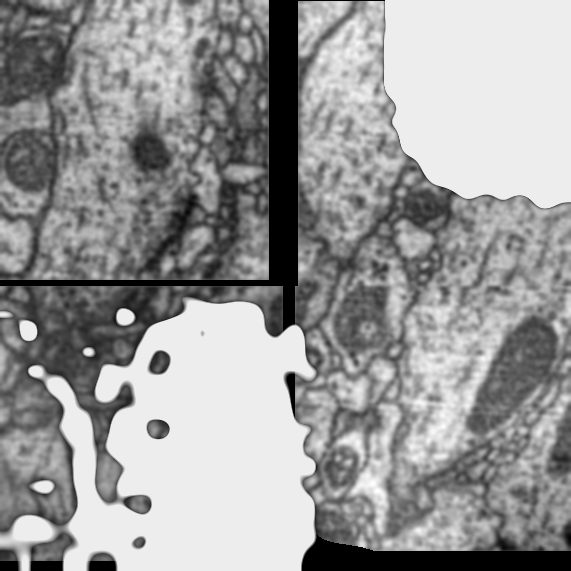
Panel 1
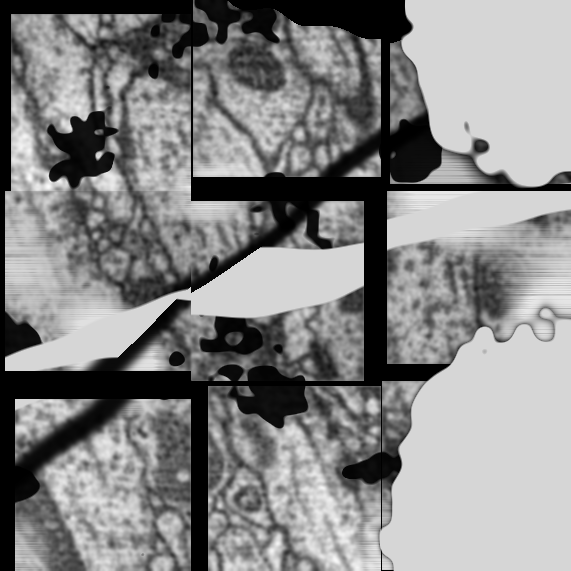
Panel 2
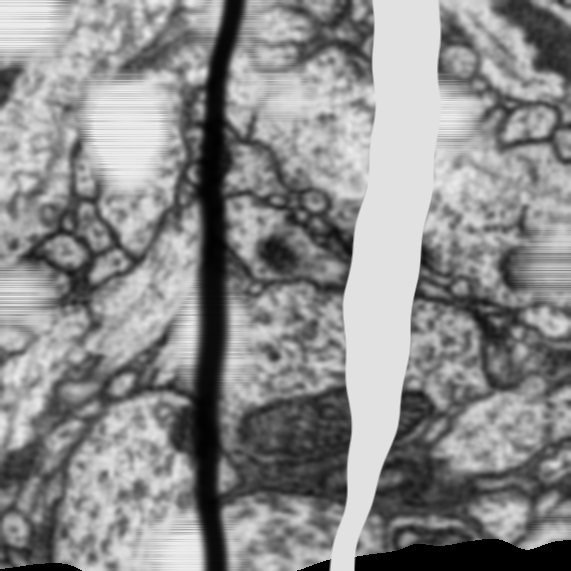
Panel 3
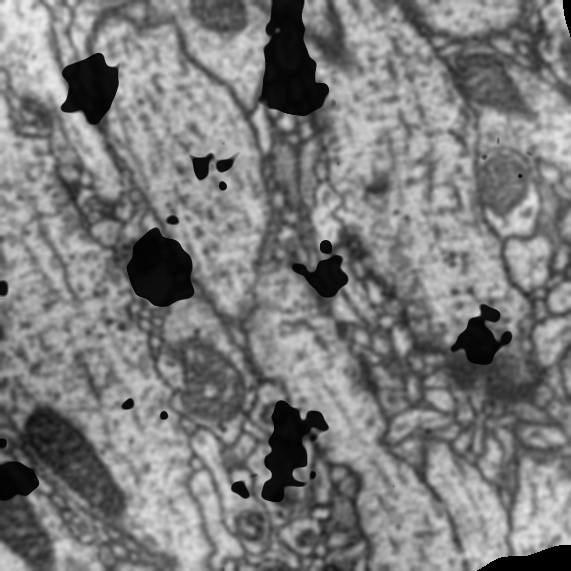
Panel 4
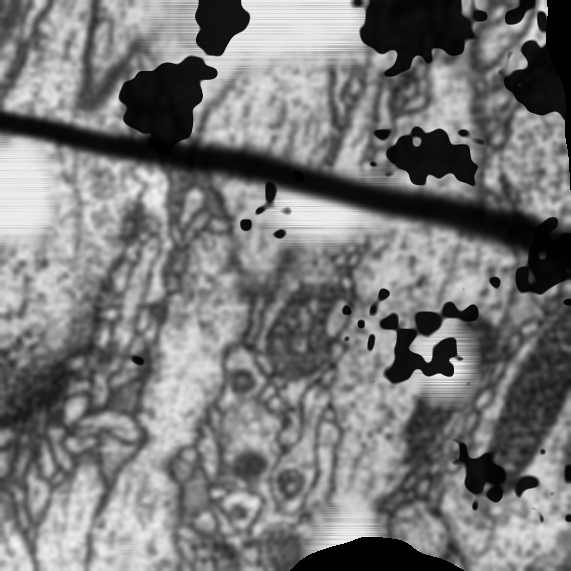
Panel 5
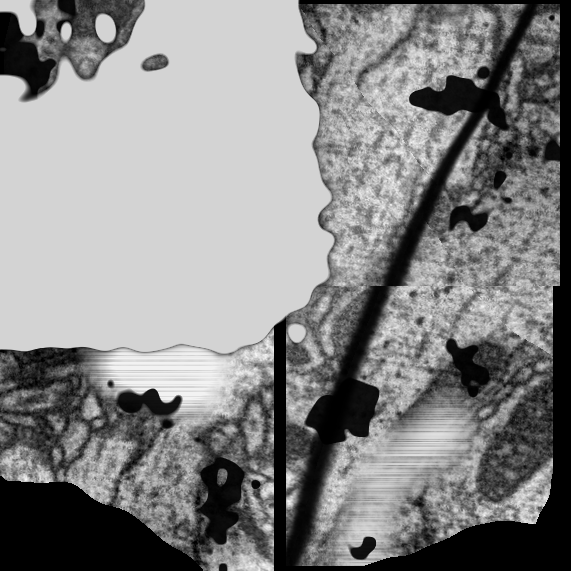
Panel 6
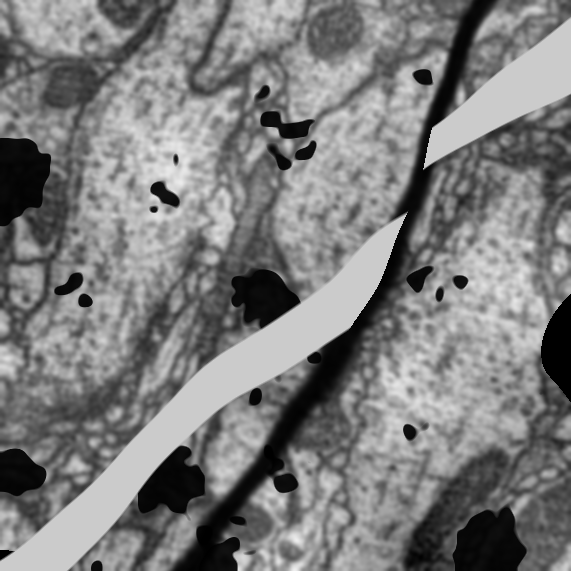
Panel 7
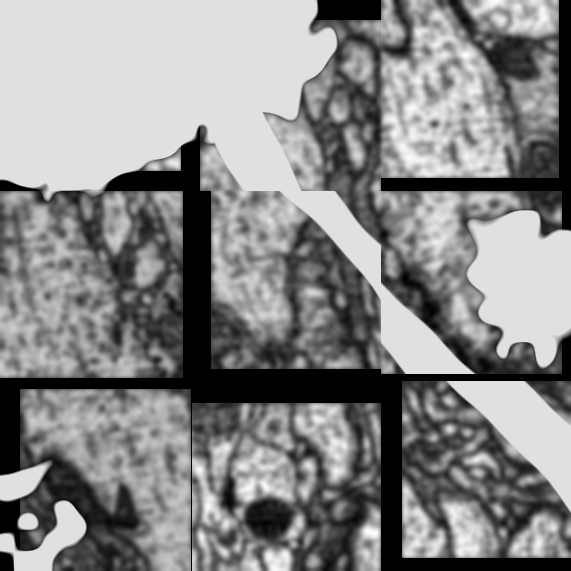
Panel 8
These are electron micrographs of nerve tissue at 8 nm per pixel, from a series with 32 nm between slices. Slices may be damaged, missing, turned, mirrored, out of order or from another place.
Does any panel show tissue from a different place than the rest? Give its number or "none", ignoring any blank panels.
3

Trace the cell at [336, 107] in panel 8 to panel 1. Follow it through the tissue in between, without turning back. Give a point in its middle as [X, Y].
[243, 50]

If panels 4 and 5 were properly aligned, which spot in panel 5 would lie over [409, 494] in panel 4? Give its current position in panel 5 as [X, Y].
[126, 496]

